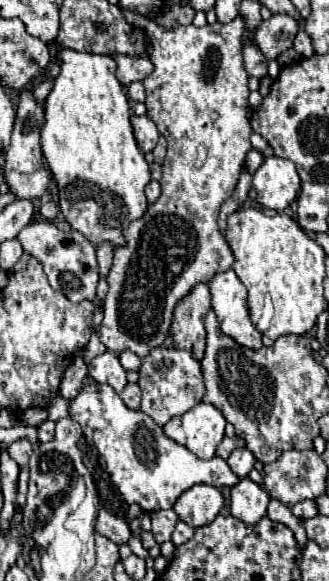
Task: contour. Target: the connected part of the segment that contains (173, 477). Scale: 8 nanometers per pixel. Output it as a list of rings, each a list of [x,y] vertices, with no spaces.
[[[85,385],[77,399],[71,401],[71,417],[83,427],[87,441],[93,441],[99,455],[103,455],[109,477],[123,495],[123,499],[127,503],[137,503],[147,513],[171,509],[177,497],[193,485],[205,483],[213,487],[233,487],[239,481],[239,477],[229,469],[225,459],[213,457],[211,461],[203,461],[195,457],[187,447],[171,441],[149,415],[145,415],[143,411],[131,411],[109,385]]]

